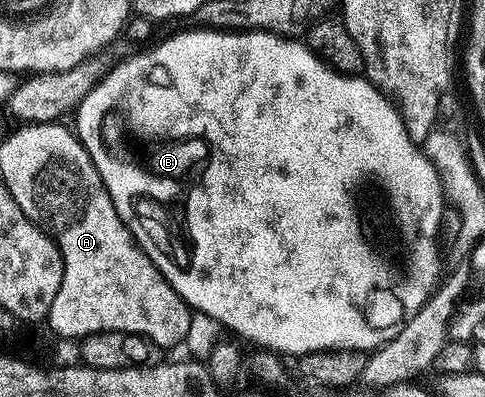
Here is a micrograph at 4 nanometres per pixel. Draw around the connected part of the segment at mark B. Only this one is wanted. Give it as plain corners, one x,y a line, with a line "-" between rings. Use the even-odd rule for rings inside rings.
195,30
199,32
179,32
176,36
171,36
168,40
160,42
156,48
151,48
148,52
139,52
136,56
128,55
120,59
114,68
109,69
102,76
93,90
85,94
85,98
79,103
77,111
74,113
74,131
79,137
79,141
85,146
117,214
125,222
125,226
135,235
135,241
145,250
145,254
161,270
161,274
177,290
179,297
184,300
187,307
209,314
209,318
217,318
217,322
222,324
228,333
236,332
239,336
244,336
247,340
252,340
253,345
260,349
270,349
274,353
286,354
288,352
292,358
304,356
307,352
320,352
326,348
358,348
360,350
374,350
388,339
389,334
404,323
405,318
410,318
435,290
439,276
439,248
437,237
439,234
439,223
443,217
445,201
443,199
443,187
439,182
439,175
433,170
427,157
422,151
407,137
407,131
403,126
403,120
399,117
399,111
394,104
362,75
344,76
341,72
336,72
329,64
324,64
306,43
295,38
284,38
275,36
271,32
220,32
218,30

